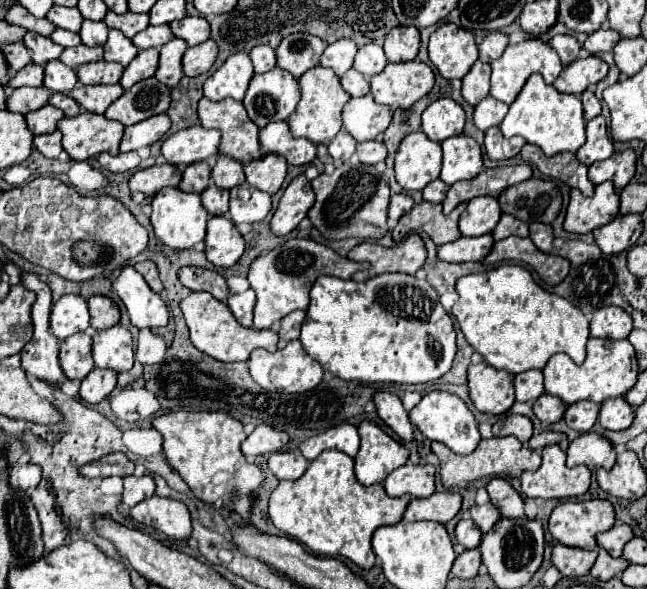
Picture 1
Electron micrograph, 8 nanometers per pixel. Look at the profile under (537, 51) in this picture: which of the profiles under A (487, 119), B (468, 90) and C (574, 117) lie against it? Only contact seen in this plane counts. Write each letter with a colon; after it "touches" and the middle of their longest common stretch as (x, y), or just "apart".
A: touches (499, 100)
B: touches (489, 79)
C: touches (526, 81)

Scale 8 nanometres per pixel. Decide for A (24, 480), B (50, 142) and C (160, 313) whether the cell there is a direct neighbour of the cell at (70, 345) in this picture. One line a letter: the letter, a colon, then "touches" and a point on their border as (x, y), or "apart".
A: apart
B: apart
C: apart

